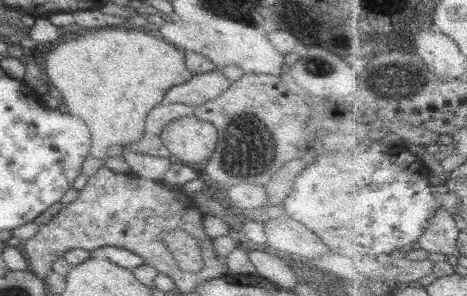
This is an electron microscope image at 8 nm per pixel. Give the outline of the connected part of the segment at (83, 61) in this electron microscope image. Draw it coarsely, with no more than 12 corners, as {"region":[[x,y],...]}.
{"region":[[147,28],[55,43],[44,73],[103,161],[188,81]]}

